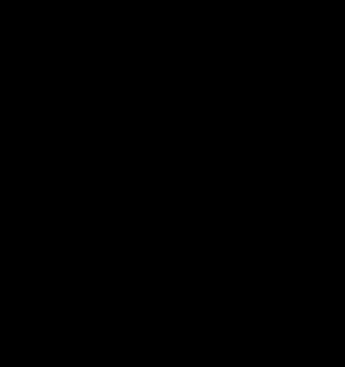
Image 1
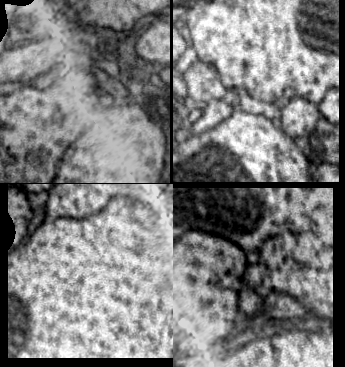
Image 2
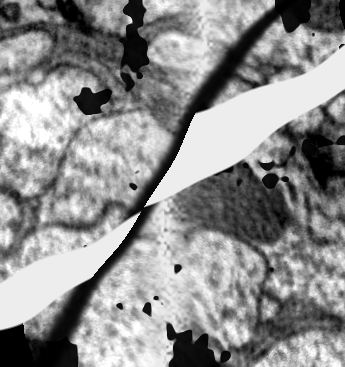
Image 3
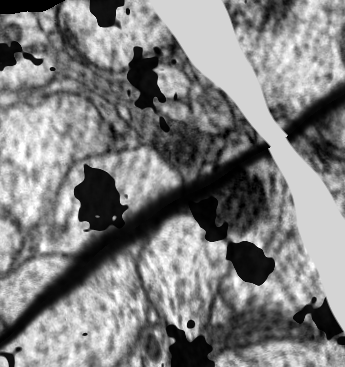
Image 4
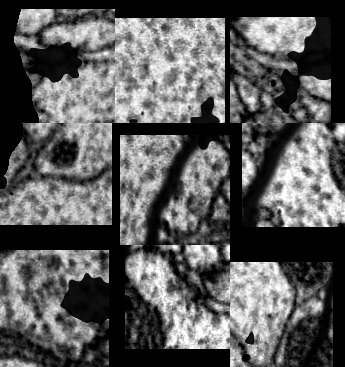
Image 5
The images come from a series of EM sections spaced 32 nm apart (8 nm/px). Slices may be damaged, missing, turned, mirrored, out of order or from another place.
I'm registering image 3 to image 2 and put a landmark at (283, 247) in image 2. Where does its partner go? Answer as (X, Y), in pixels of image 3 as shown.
(304, 256)

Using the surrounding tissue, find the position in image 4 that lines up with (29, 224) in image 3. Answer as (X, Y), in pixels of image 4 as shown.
(30, 253)

